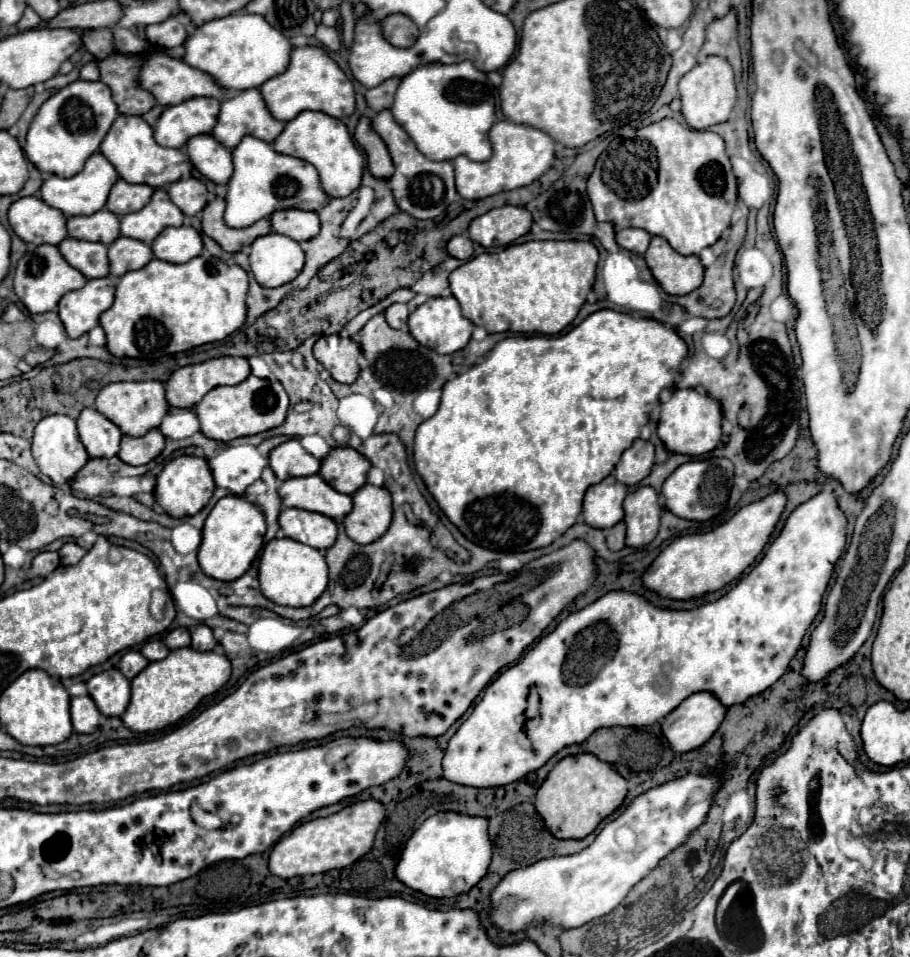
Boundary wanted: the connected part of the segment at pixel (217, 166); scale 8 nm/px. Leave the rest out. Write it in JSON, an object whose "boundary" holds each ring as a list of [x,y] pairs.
{"boundary":[[[198,134],[186,142],[186,154],[196,170],[216,184],[226,184],[232,176],[232,154],[220,146],[212,134]]]}

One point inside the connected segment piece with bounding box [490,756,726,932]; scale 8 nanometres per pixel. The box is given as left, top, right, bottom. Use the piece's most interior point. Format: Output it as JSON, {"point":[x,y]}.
{"point":[567,891]}

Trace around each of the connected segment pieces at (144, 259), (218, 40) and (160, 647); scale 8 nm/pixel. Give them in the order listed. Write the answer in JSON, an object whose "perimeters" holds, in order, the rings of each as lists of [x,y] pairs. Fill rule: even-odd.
{"perimeters":[[[[120,236],[116,242],[108,246],[108,262],[112,276],[122,276],[130,270],[140,270],[152,258],[154,258],[152,248],[134,238]]],[[[230,14],[226,18],[208,20],[196,26],[194,34],[184,42],[182,60],[206,74],[226,90],[248,90],[262,86],[268,78],[282,74],[290,58],[290,42],[258,14]]],[[[150,640],[150,642],[146,642],[144,644],[144,648],[142,648],[142,654],[150,660],[150,662],[156,662],[156,660],[164,660],[166,656],[168,656],[168,648],[164,646],[164,642],[160,642],[160,640]]]]}

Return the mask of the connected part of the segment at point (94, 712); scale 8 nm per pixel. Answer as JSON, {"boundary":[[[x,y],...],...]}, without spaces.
{"boundary":[[[90,696],[72,698],[70,714],[72,714],[74,732],[78,732],[78,734],[92,734],[98,728],[100,710],[96,708],[96,704],[92,702]]]}

